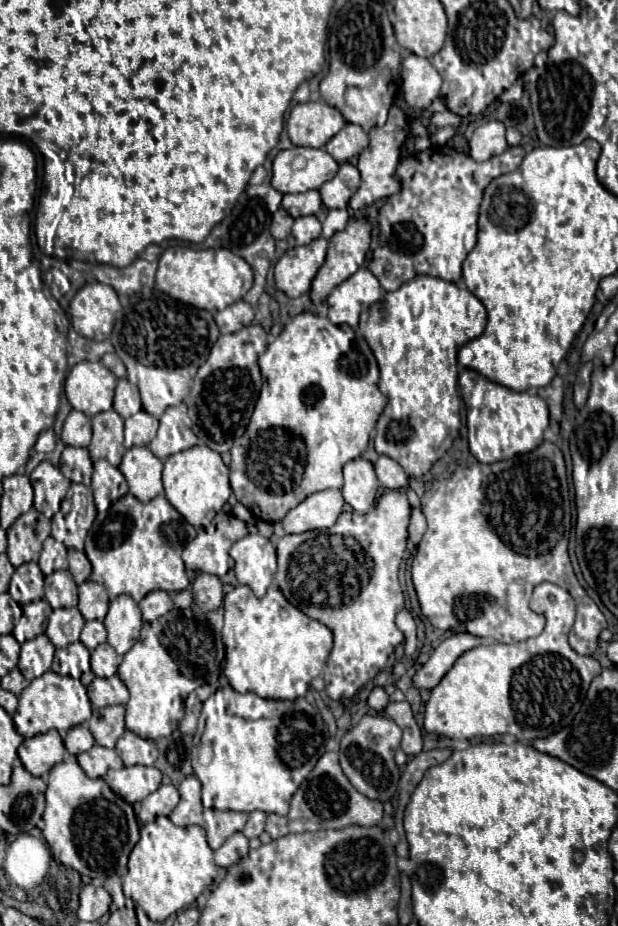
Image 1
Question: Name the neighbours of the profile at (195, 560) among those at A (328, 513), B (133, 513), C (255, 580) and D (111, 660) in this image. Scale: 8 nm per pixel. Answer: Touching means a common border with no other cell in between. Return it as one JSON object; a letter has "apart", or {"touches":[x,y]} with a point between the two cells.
{"A":"apart","B":{"touches":[182,559]},"C":{"touches":[231,559]},"D":"apart"}

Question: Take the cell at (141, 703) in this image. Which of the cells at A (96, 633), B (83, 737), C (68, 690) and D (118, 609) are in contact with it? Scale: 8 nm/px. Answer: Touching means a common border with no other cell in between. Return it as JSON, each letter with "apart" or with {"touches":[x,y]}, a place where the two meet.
{"A":"apart","B":"apart","C":"apart","D":{"touches":[136,641]}}

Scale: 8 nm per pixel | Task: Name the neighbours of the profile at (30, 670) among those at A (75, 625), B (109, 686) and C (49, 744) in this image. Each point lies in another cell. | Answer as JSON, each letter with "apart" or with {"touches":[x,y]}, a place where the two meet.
{"A":{"touches":[50,640]},"B":"apart","C":"apart"}

